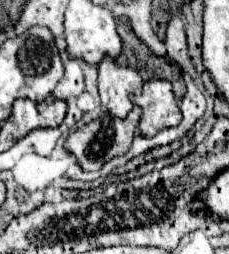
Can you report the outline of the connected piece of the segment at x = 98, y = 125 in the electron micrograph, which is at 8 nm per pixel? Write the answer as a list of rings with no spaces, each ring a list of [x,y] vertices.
[[[134,106],[132,112],[120,120],[120,118],[114,118],[114,116],[102,116],[98,120],[92,120],[88,126],[84,128],[78,128],[76,132],[72,132],[66,142],[64,142],[64,148],[76,156],[78,164],[82,166],[82,170],[90,172],[90,170],[100,170],[106,162],[110,162],[112,158],[124,154],[130,144],[132,144],[132,138],[134,138],[134,132],[138,128],[138,120],[140,120],[140,114],[142,114],[142,108]]]

